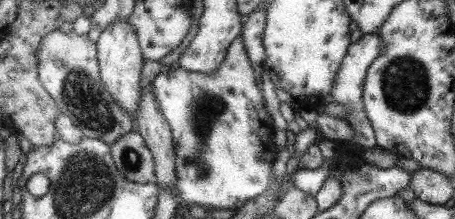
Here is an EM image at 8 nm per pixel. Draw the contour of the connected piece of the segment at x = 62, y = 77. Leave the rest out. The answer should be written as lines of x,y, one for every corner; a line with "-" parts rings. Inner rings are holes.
58,28
42,40
38,57
40,78
49,95
57,101
60,112
72,118
85,137
107,141
112,145
135,129
134,117
122,109
112,94
108,94
109,89
101,76
97,43
90,40
88,35
78,35
74,30
66,33

